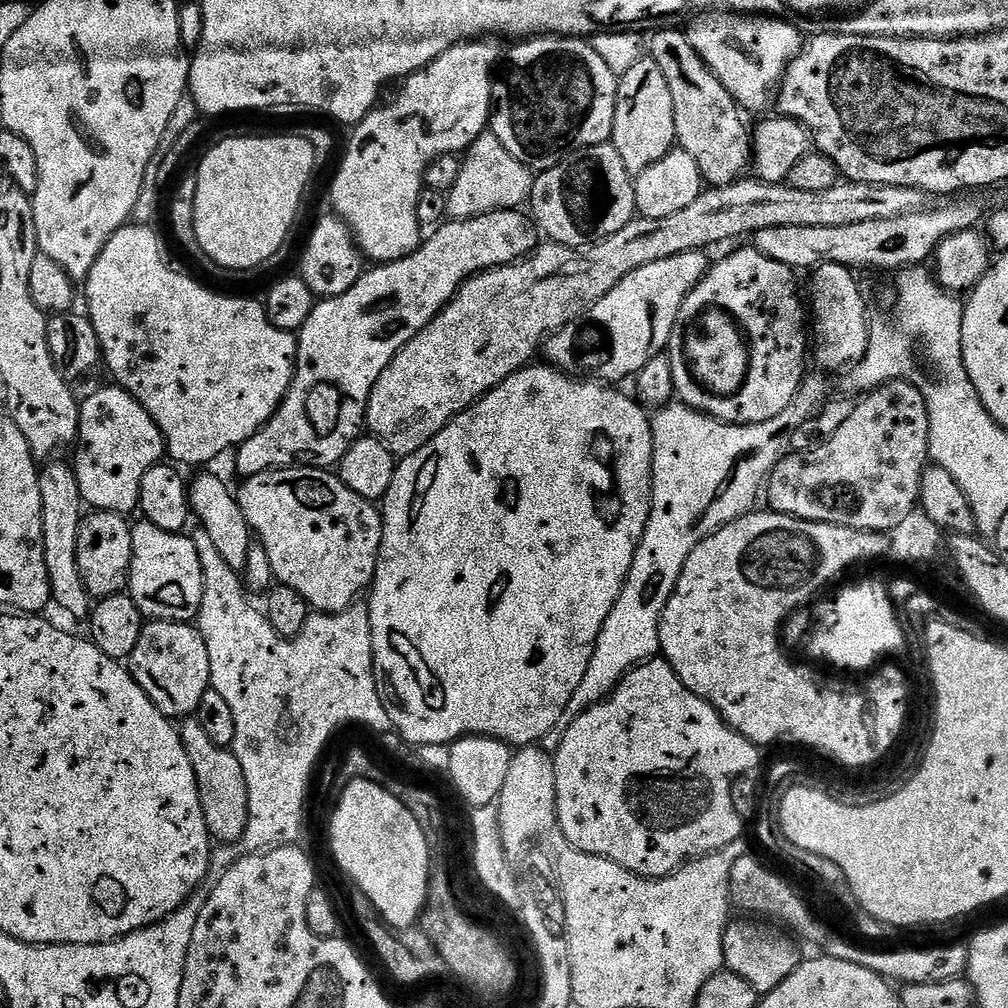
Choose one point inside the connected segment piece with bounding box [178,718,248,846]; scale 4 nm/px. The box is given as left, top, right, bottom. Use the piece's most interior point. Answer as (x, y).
(221, 785)

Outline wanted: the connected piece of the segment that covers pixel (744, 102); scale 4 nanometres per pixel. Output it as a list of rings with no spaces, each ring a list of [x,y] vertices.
[[[709,12],[695,17],[686,35],[690,46],[694,46],[745,113],[767,110],[768,103],[771,100],[773,103],[774,90],[779,89],[792,59],[802,47],[801,29],[783,18]]]

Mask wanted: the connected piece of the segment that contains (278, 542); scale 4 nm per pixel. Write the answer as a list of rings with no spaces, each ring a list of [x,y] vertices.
[[[277,468],[275,472],[263,472],[257,476],[249,476],[243,481],[244,484],[236,492],[236,501],[240,503],[242,514],[246,518],[249,528],[252,529],[255,539],[264,547],[266,555],[270,557],[272,575],[279,583],[290,586],[290,590],[298,590],[302,598],[308,603],[309,609],[320,614],[331,614],[333,612],[344,612],[352,607],[371,589],[372,580],[376,576],[376,559],[380,557],[380,543],[384,533],[384,522],[382,512],[371,500],[364,500],[354,490],[350,490],[340,481],[339,475],[322,468]]]

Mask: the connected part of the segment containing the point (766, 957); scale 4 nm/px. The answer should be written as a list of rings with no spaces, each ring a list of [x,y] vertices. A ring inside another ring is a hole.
[[[764,922],[748,923],[752,924],[729,923],[724,932],[724,963],[727,971],[750,982],[757,994],[767,994],[773,992],[786,978],[790,978],[790,974],[802,963],[802,955],[796,949],[797,941],[791,935]]]

